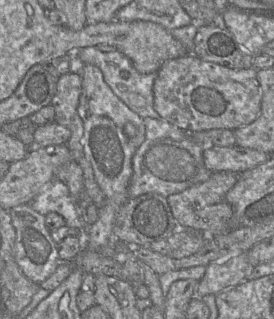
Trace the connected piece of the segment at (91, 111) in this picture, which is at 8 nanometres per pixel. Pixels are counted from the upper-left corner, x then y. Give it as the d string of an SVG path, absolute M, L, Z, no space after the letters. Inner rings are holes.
M85 64L83 66L83 70L82 70L82 74L81 74L81 78L82 78L82 91L80 94L80 98L79 98L79 104L78 104L78 114L81 117L81 120L83 121L83 128L84 128L84 132L83 132L83 137L82 137L82 145L83 145L83 150L84 150L84 154L85 157L89 160L92 169L93 169L93 173L94 173L94 177L95 180L99 186L99 188L101 189L101 191L104 194L104 198L105 198L105 205L98 209L98 219L96 222L94 222L91 226L88 227L88 242L87 242L87 249L82 249L82 250L95 250L95 249L99 249L101 247L106 246L107 244L111 243L114 239L113 239L113 225L114 225L114 221L116 218L116 215L118 213L118 211L121 209L121 207L130 199L129 194L128 194L128 186L129 186L129 182L130 179L132 177L132 158L136 152L136 150L140 147L140 145L144 142L145 140L145 126L143 123L143 119L135 112L131 111L111 90L111 88L105 83L104 79L103 79L103 74L102 71L94 65L91 64ZM126 123L132 123L135 126L135 134L133 136L128 136L127 134L125 134L124 132L124 126Z

